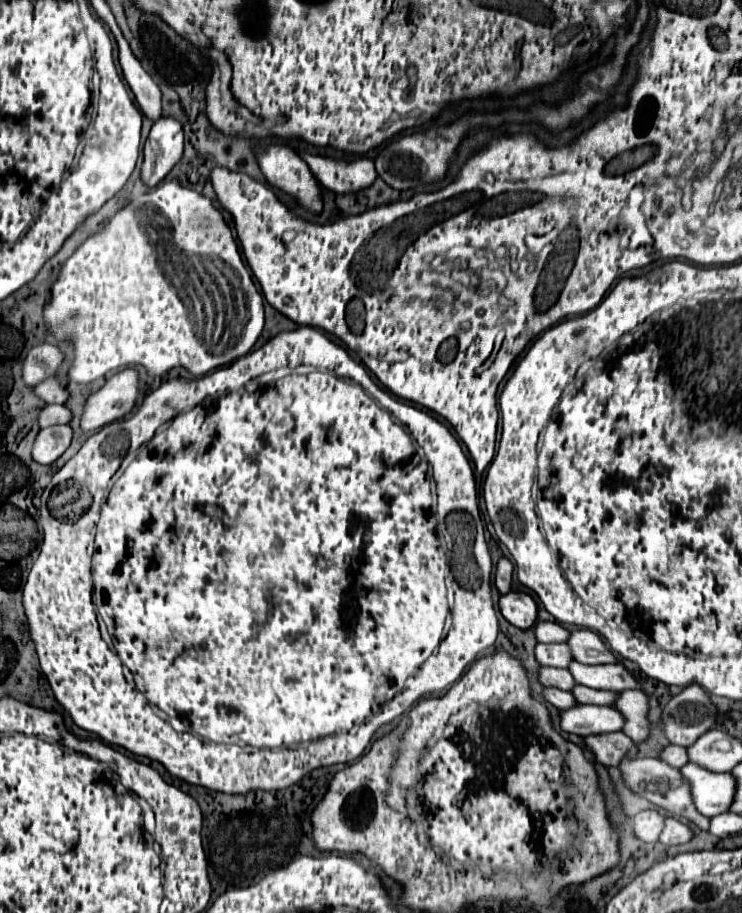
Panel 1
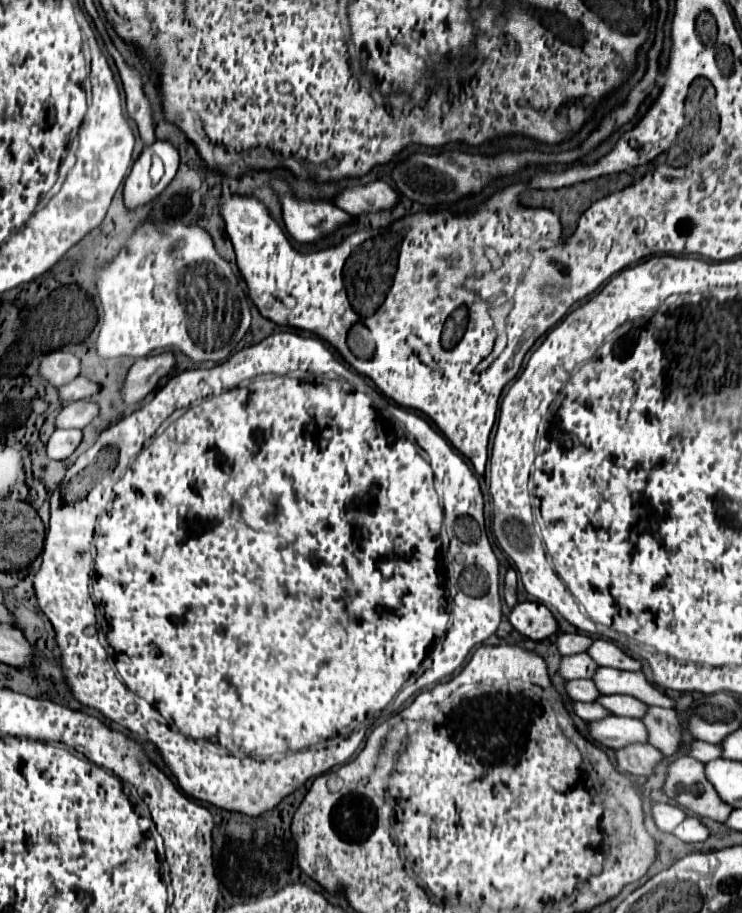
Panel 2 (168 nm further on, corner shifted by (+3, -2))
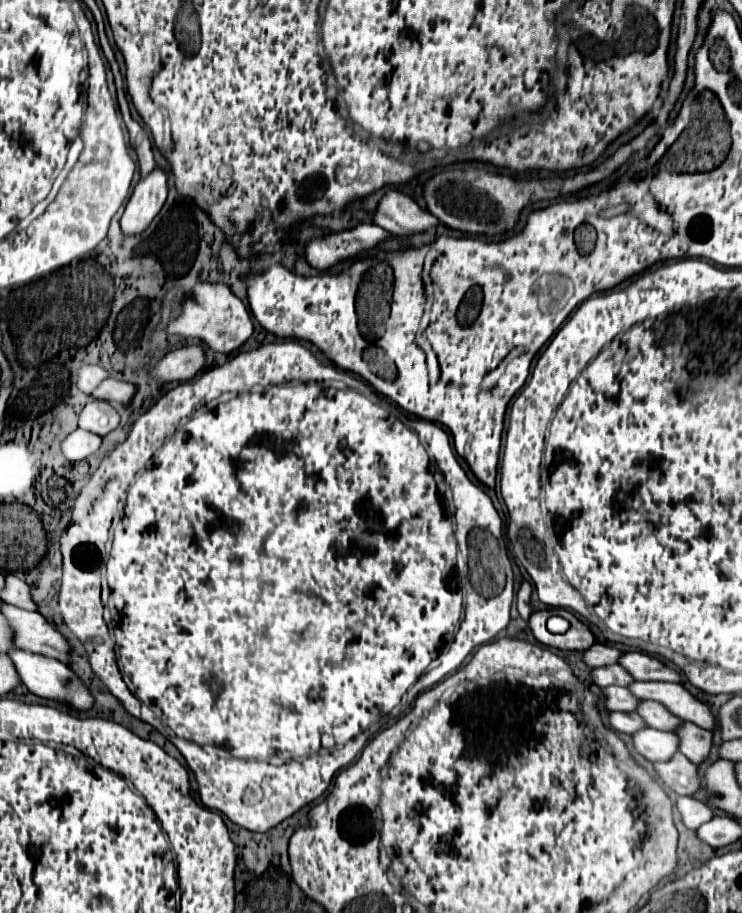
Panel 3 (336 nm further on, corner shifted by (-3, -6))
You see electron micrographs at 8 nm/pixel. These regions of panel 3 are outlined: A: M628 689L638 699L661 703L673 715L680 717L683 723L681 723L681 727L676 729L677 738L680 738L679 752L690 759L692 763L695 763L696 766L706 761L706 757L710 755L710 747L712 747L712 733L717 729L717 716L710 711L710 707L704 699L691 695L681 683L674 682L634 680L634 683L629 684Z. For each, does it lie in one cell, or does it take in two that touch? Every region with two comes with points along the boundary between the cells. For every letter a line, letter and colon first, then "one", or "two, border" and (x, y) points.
A: two, border (683, 722), (690, 721), (712, 731)

